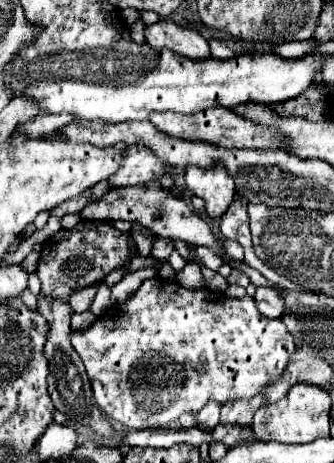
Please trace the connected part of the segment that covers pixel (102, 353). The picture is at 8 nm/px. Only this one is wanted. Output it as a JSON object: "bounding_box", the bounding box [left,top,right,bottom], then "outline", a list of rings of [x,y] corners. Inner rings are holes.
{"bounding_box":[71,279,295,429],"outline":[[[147,279],[147,281],[143,281],[141,287],[125,303],[111,305],[89,329],[85,329],[81,333],[71,333],[71,343],[73,343],[75,351],[79,353],[79,357],[85,363],[87,377],[91,381],[91,389],[93,389],[93,397],[95,397],[97,407],[101,411],[105,411],[109,417],[113,417],[115,421],[129,427],[129,429],[163,429],[171,421],[179,419],[179,415],[183,415],[183,413],[199,413],[209,401],[217,401],[217,403],[223,405],[227,401],[251,399],[255,395],[261,395],[277,377],[283,375],[283,371],[287,369],[289,357],[295,353],[293,337],[285,329],[283,321],[281,319],[271,321],[267,317],[261,317],[261,313],[255,307],[255,301],[251,297],[243,297],[243,299],[231,299],[227,295],[211,297],[211,293],[207,289],[189,291],[185,287],[179,287],[175,281],[165,281],[165,279]]]}

